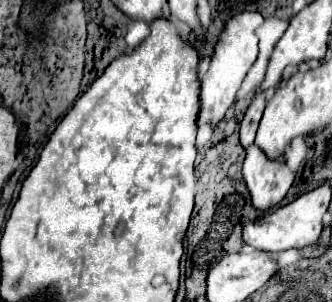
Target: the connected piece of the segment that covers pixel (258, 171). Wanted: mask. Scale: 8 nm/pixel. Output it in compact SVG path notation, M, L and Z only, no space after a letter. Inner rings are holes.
M256 145L246 149L242 173L256 209L272 209L278 205L294 181L294 171L286 165L286 161L272 161L270 157L264 157Z

